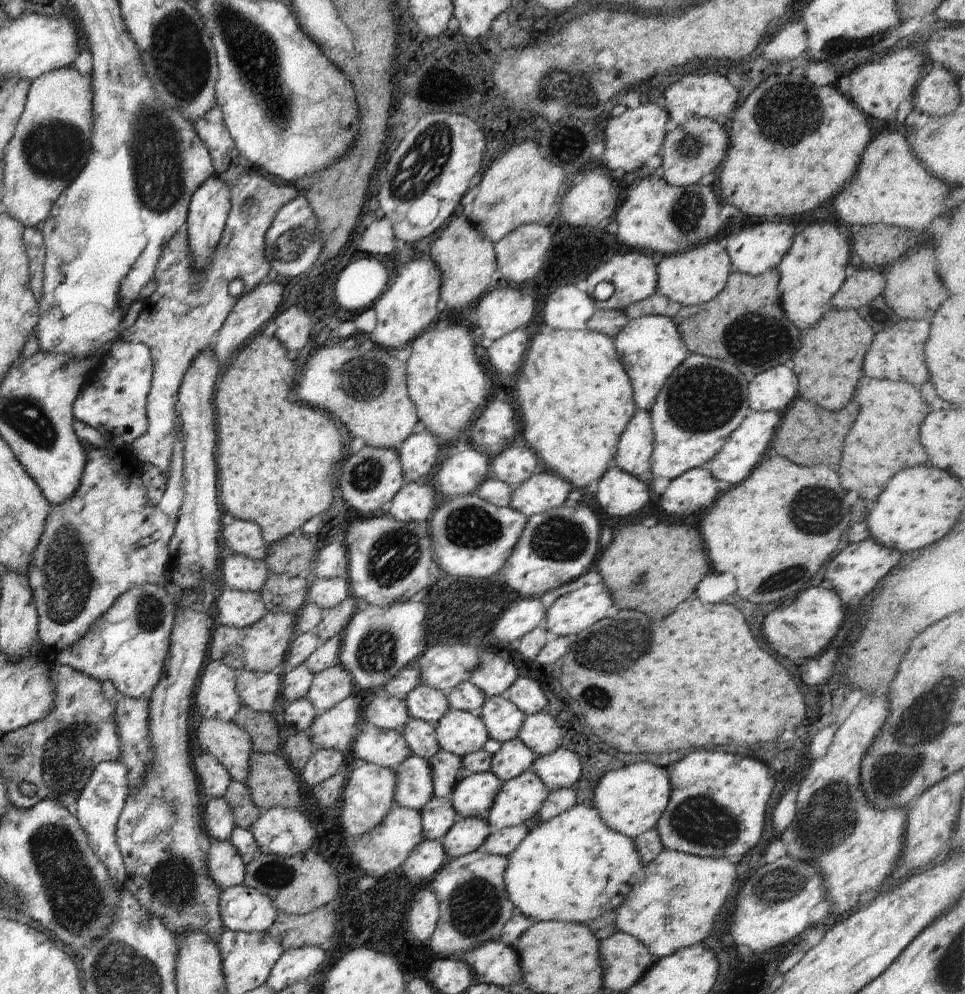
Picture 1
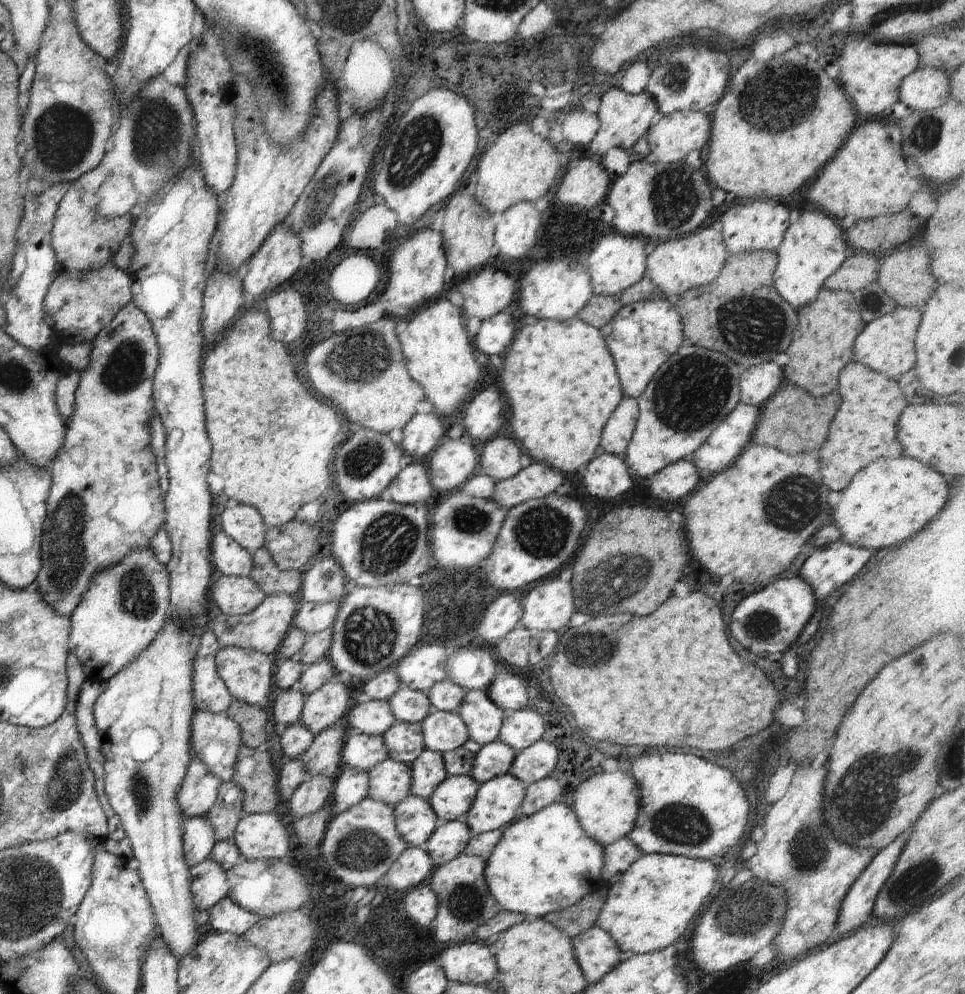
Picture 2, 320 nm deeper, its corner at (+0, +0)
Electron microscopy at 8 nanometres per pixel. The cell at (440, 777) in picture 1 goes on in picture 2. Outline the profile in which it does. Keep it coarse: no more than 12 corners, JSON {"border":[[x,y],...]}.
{"border":[[424,749],[408,765],[410,795],[430,800],[448,777],[443,754]]}

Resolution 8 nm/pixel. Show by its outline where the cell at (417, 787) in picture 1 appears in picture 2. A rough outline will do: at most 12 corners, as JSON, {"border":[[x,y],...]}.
{"border":[[409,765],[370,770],[368,798],[396,806],[410,795]]}

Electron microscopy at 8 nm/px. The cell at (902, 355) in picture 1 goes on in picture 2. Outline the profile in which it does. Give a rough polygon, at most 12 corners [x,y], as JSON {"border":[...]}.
{"border":[[919,308],[865,323],[854,360],[895,380],[914,371]]}

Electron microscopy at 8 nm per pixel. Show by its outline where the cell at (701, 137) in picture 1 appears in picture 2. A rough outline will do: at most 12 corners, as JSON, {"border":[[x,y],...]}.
{"border":[[703,111],[659,116],[646,131],[650,159],[684,161],[709,141]]}

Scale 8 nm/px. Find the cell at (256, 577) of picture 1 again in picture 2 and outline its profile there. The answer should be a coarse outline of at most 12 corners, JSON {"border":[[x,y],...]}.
{"border":[[224,531],[211,560],[224,575],[248,577],[252,554]]}

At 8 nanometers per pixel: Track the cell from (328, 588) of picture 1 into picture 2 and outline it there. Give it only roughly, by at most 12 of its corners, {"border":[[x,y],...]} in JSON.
{"border":[[299,601],[292,626],[311,636],[330,628],[340,601]]}

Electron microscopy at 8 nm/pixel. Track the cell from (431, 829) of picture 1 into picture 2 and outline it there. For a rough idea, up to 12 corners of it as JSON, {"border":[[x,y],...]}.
{"border":[[408,795],[394,806],[397,831],[423,848],[440,823],[429,800]]}

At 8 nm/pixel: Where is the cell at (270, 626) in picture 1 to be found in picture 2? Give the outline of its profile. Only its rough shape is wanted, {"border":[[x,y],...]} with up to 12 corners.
{"border":[[266,595],[242,616],[207,627],[219,648],[275,656],[292,627],[297,596]]}

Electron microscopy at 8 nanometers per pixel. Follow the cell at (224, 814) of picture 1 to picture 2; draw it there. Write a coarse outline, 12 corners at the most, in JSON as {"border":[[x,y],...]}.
{"border":[[207,817],[184,819],[189,866],[208,859],[217,840]]}

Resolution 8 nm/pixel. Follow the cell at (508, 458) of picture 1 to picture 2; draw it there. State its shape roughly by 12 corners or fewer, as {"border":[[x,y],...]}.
{"border":[[516,440],[482,444],[480,472],[496,481],[523,469]]}

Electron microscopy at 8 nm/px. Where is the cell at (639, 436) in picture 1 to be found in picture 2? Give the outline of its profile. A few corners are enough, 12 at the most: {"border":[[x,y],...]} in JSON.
{"border":[[624,394],[601,432],[605,453],[623,457],[639,415]]}

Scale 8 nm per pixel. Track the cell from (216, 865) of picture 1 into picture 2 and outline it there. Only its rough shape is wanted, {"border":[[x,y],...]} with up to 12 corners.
{"border":[[212,859],[189,868],[195,912],[228,897],[227,871]]}

